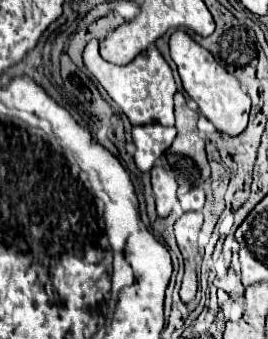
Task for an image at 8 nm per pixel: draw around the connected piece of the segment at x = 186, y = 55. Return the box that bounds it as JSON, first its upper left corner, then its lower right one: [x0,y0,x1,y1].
[171,29,251,135]

